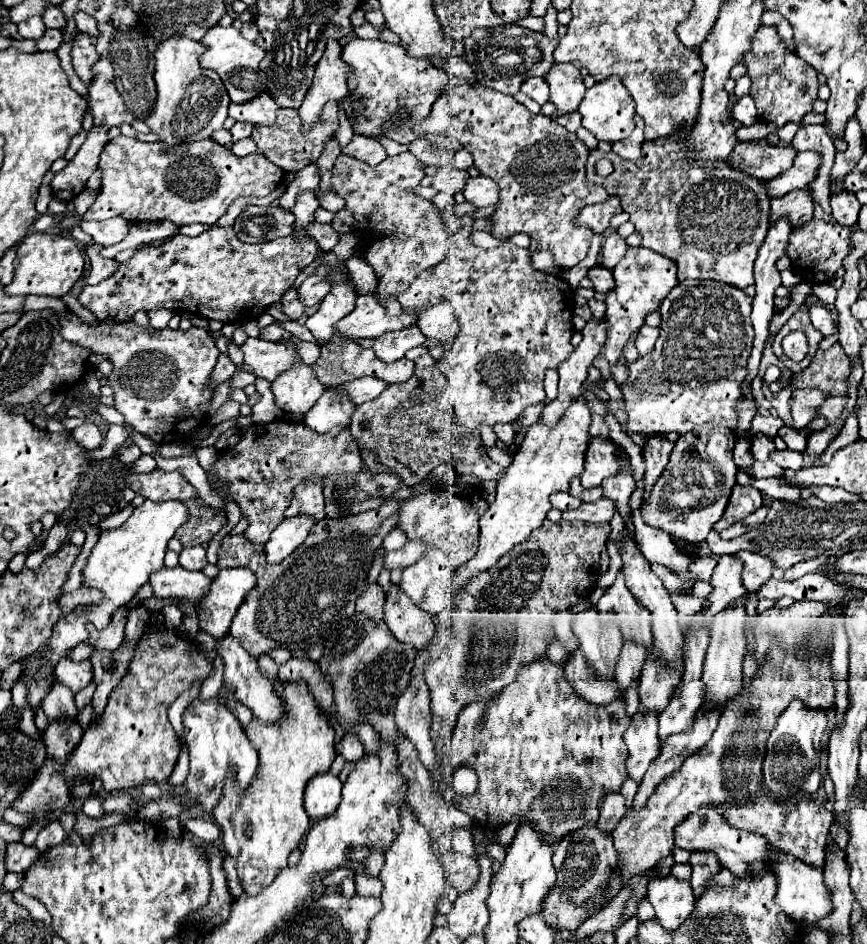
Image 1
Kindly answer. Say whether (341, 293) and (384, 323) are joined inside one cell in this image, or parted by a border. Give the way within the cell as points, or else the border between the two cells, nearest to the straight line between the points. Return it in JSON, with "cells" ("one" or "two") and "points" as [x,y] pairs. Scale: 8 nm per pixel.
{"cells":"two","points":[[336,334],[336,324],[339,322],[339,319],[343,319],[345,315],[348,315],[349,313],[351,313],[351,311],[353,311],[358,296]]}

